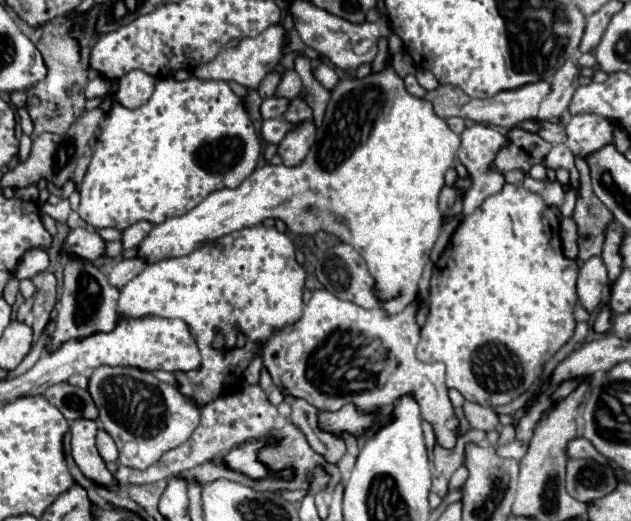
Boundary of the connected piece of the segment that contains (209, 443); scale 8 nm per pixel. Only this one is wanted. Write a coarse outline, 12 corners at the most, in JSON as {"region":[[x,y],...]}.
{"region":[[259,386],[201,408],[191,438],[145,472],[119,466],[121,486],[169,478],[265,436],[277,408]]}

